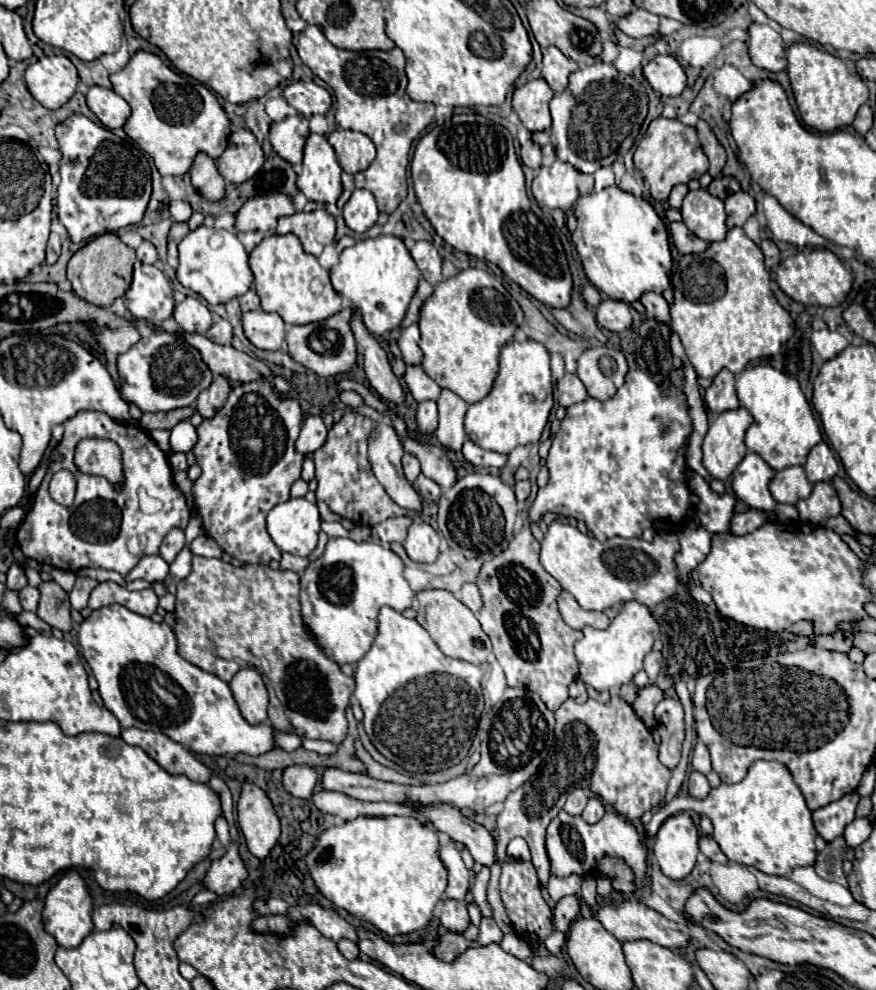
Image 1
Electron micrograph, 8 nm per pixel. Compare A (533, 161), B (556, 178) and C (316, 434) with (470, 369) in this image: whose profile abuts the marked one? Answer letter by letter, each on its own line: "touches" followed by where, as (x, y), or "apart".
A: apart
B: apart
C: apart

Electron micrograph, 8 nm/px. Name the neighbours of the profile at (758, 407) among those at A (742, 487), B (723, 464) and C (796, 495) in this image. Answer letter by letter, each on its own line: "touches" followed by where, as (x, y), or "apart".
A: touches (762, 459)
B: touches (749, 425)
C: touches (788, 467)

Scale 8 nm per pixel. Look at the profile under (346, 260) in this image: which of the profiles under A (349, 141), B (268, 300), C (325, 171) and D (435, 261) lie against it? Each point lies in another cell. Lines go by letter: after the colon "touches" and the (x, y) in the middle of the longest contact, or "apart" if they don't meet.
A: apart
B: touches (333, 287)
C: apart
D: touches (415, 263)

